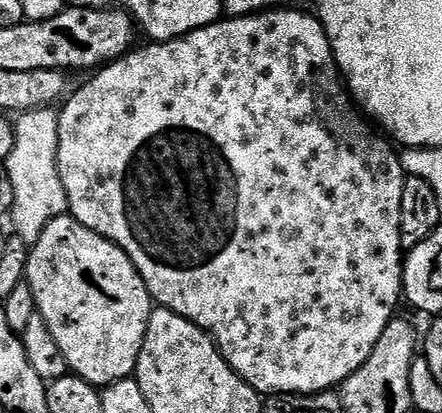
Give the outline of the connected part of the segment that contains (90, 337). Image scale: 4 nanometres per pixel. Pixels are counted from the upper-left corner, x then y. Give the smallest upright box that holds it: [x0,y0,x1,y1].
[26,214,154,390]

